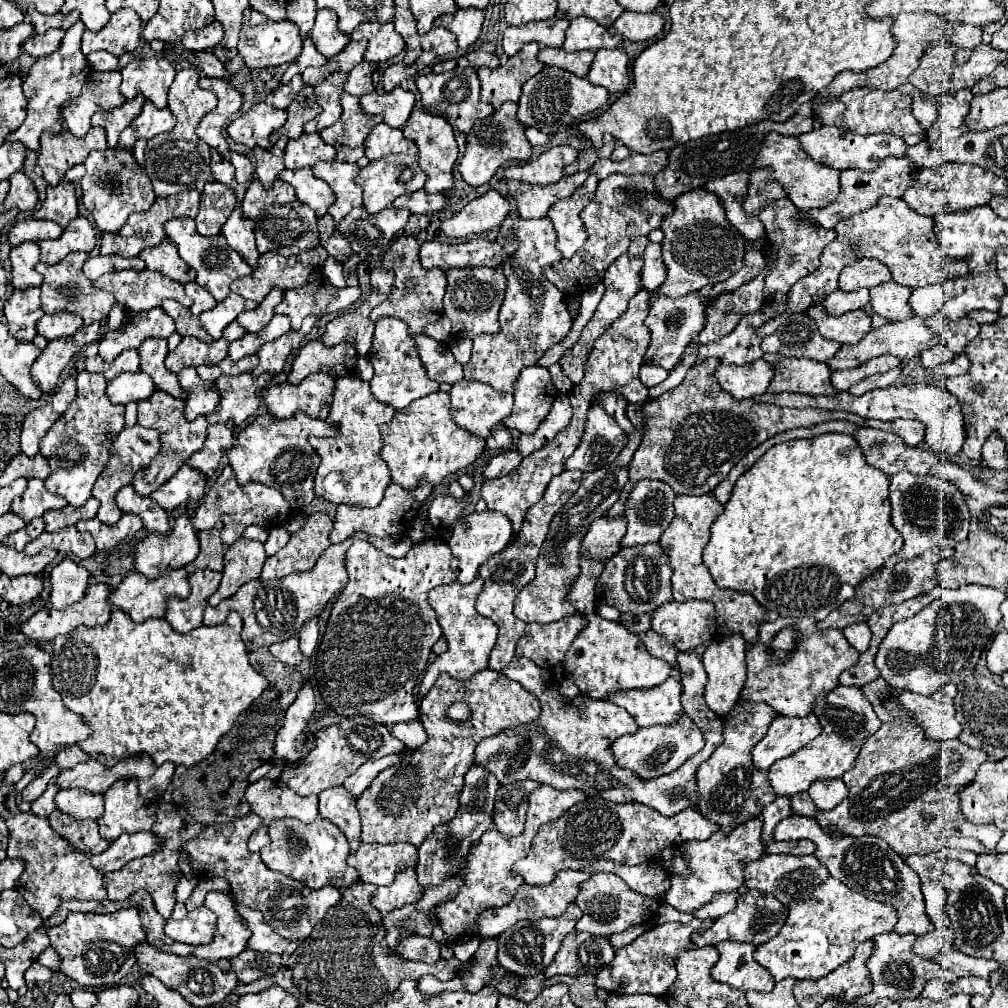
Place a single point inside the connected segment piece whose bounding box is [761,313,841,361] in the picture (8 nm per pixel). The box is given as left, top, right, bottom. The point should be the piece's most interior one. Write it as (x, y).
(797, 336)

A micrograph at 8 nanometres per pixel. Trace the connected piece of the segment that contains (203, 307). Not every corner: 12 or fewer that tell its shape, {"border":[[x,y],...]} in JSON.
{"border":[[195,281],[185,285],[193,299],[193,315],[217,305],[213,295]]}

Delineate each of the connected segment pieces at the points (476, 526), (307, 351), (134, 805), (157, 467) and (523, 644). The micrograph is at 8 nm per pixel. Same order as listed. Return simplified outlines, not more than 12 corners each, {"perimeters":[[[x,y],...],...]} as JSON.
{"perimeters":[[[497,511],[469,513],[449,537],[451,569],[467,585],[511,537]],[[309,341],[293,359],[289,383],[309,373],[331,377],[355,371],[349,343]],[[121,779],[105,793],[99,833],[151,831],[155,805]],[[161,389],[139,401],[137,423],[161,431],[159,455],[131,487],[147,497],[203,447],[207,419]],[[581,613],[527,623],[517,657],[541,669],[563,661],[585,627]]]}

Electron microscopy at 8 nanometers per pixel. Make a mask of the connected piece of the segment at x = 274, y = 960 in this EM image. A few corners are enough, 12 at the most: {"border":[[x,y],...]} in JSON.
{"border":[[245,949],[231,959],[239,983],[273,975],[281,957]]}

